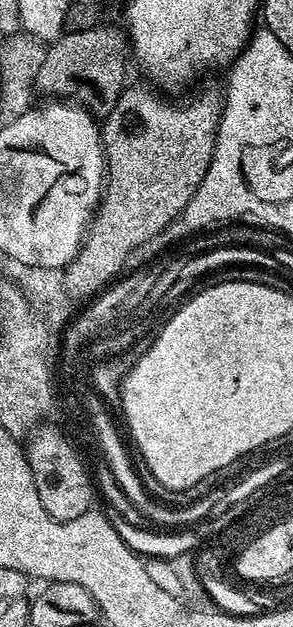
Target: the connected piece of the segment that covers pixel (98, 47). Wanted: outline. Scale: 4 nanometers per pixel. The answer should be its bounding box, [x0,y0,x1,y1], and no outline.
[34,24,129,120]

